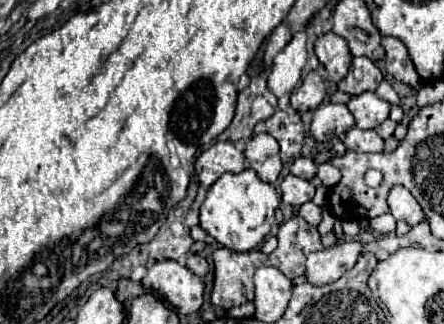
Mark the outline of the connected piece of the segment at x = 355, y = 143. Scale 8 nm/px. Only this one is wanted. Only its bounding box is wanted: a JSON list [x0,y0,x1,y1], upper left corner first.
[344,126,384,152]

